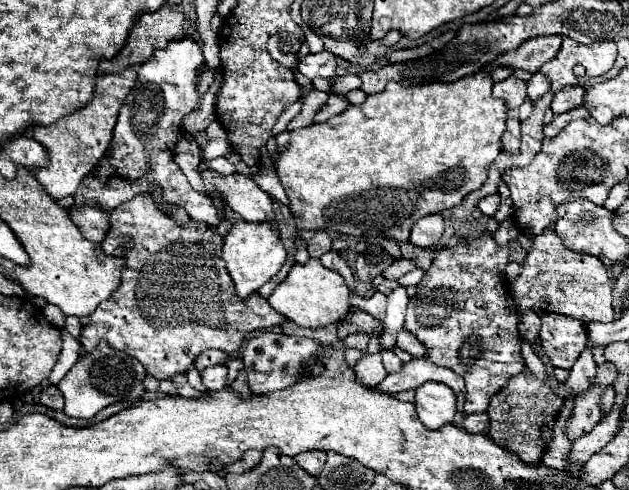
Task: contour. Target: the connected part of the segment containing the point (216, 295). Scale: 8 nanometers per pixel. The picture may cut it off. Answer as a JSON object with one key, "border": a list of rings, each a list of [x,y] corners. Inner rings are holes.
{"border":[[[148,193],[136,195],[134,199],[118,205],[112,211],[112,229],[102,243],[102,251],[106,255],[118,255],[118,247],[122,249],[122,279],[110,299],[102,301],[82,327],[80,343],[84,351],[90,353],[104,339],[112,349],[136,357],[148,375],[156,379],[172,379],[176,373],[186,373],[188,367],[194,365],[196,357],[206,349],[220,349],[232,355],[242,347],[244,333],[284,325],[284,315],[274,311],[258,293],[248,295],[246,299],[238,299],[238,295],[234,295],[234,283],[226,271],[226,263],[222,255],[214,253],[214,247],[222,247],[222,243],[224,239],[210,225],[194,219],[186,225],[176,223],[156,207]],[[128,243],[132,243],[132,249],[124,249]]]}

